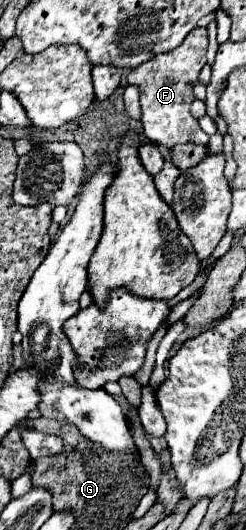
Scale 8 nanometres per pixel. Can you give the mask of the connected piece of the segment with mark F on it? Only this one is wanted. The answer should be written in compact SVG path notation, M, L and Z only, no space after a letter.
M194 28L188 38L172 52L158 54L152 62L144 62L136 70L128 72L128 84L140 88L140 108L142 108L142 128L144 136L160 146L172 150L176 144L192 142L206 146L209 136L202 131L198 120L190 114L190 104L194 100L194 84L198 82L198 74L206 64L206 48L208 48L208 32L206 28Z

